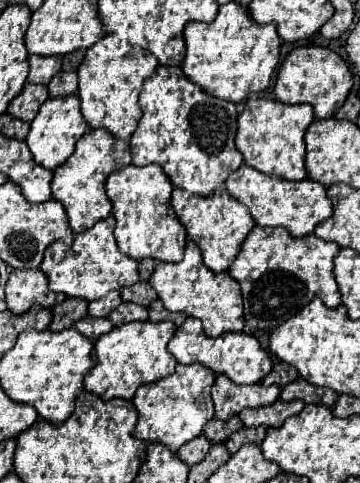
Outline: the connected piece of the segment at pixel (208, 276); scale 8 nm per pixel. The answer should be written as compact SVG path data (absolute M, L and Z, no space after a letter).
M188 242L184 260L178 264L158 264L154 274L150 276L152 288L158 292L162 304L170 312L184 312L186 316L202 320L204 332L210 338L218 338L226 332L242 332L244 330L244 314L242 314L242 294L240 284L230 278L228 272L214 274L202 264L200 248Z

